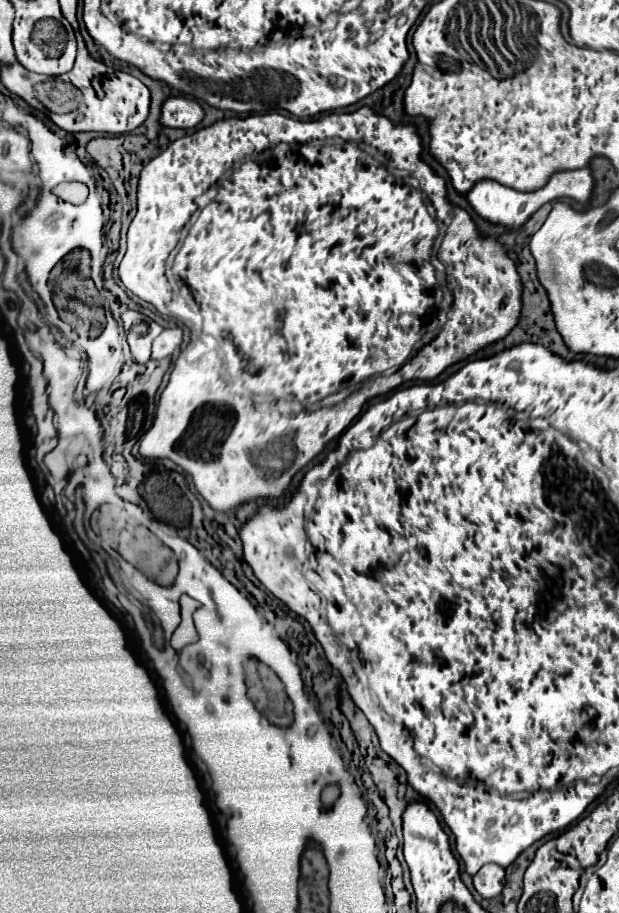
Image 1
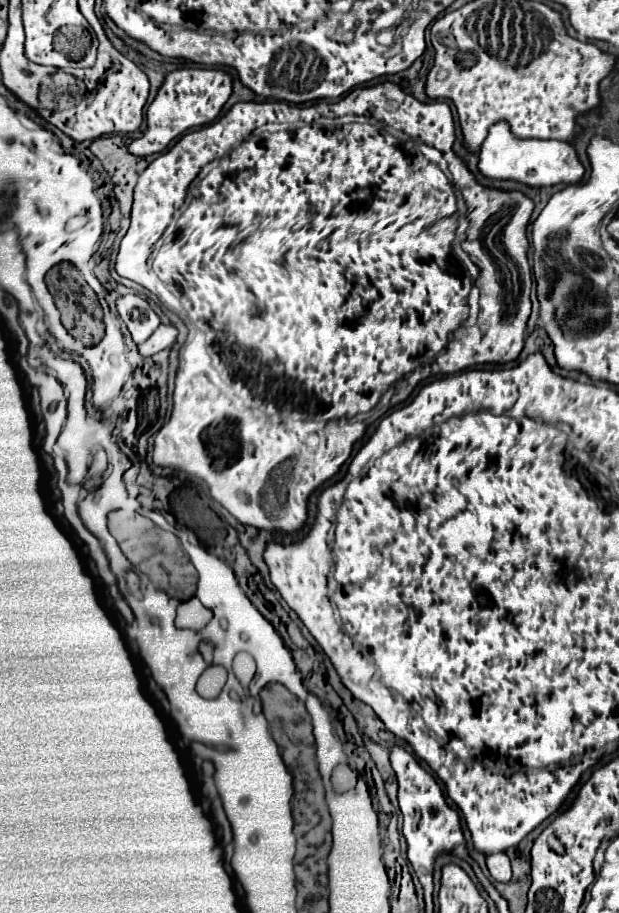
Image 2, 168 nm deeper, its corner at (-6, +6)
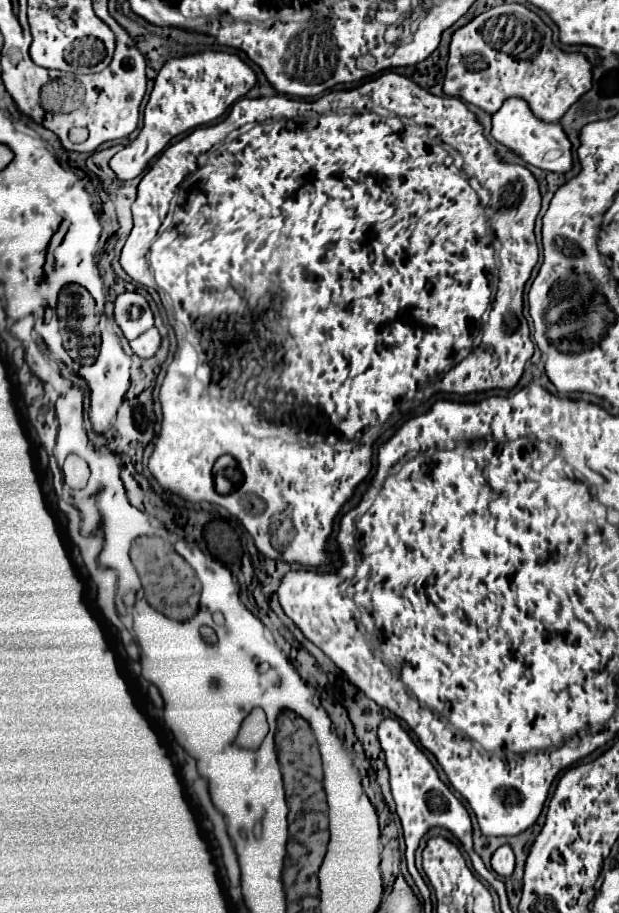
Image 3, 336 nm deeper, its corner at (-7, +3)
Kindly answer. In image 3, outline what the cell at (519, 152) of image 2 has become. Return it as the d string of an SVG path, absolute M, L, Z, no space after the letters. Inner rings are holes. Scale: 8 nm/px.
M521 97L507 99L501 105L501 111L497 111L493 115L491 135L495 137L495 141L503 143L505 147L509 147L517 155L521 155L521 159L525 163L535 165L539 169L553 171L553 173L567 173L571 169L571 165L573 165L573 159L571 159L571 143L569 143L567 135L563 133L561 125L559 123L539 121L531 113L531 107L525 101L521 101Z

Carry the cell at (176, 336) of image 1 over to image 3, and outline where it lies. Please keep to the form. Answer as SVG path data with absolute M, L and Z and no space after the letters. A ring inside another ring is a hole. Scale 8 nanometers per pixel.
M151 327L149 331L141 333L137 339L129 341L129 345L139 357L153 357L161 345L161 335L155 327Z

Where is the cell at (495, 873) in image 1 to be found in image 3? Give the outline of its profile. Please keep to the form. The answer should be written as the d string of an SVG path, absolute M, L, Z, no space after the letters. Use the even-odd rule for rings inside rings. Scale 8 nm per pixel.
M501 845L493 857L491 857L491 867L497 875L501 877L507 877L513 873L513 867L515 867L515 855L513 855L513 849L509 845Z

